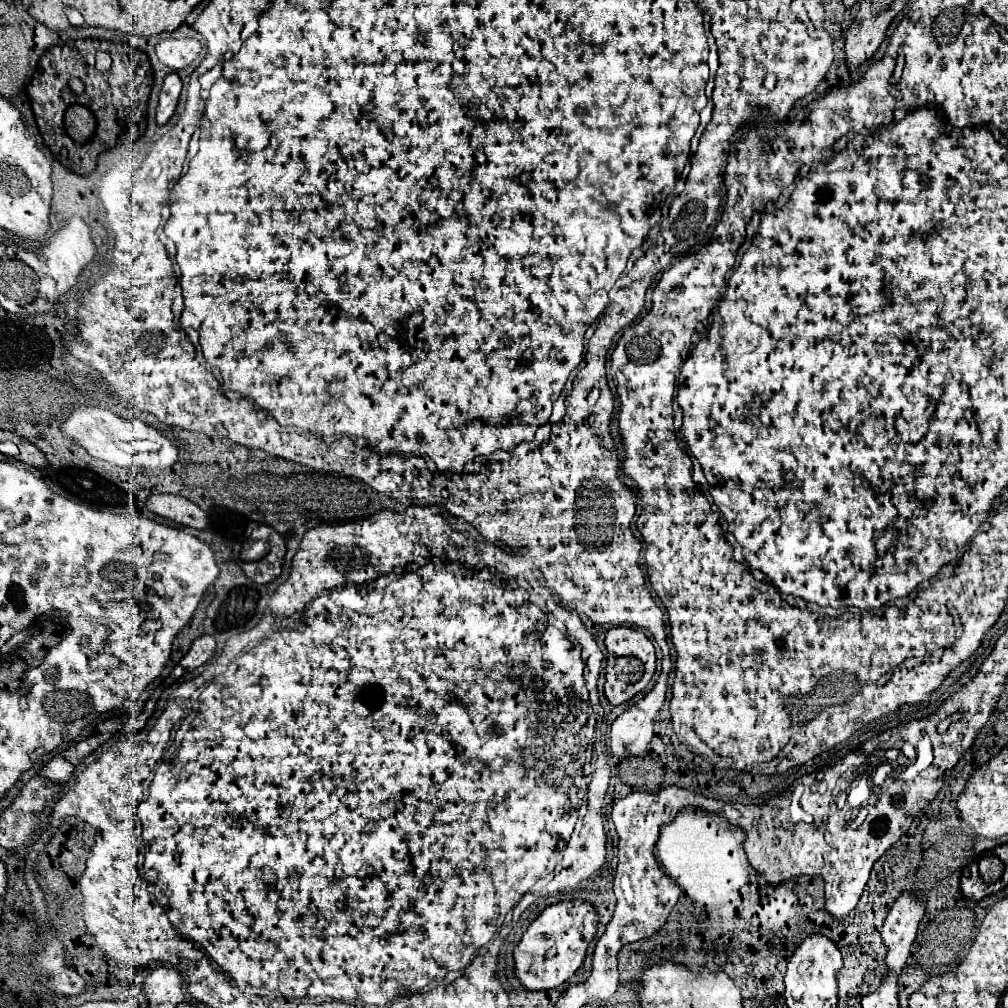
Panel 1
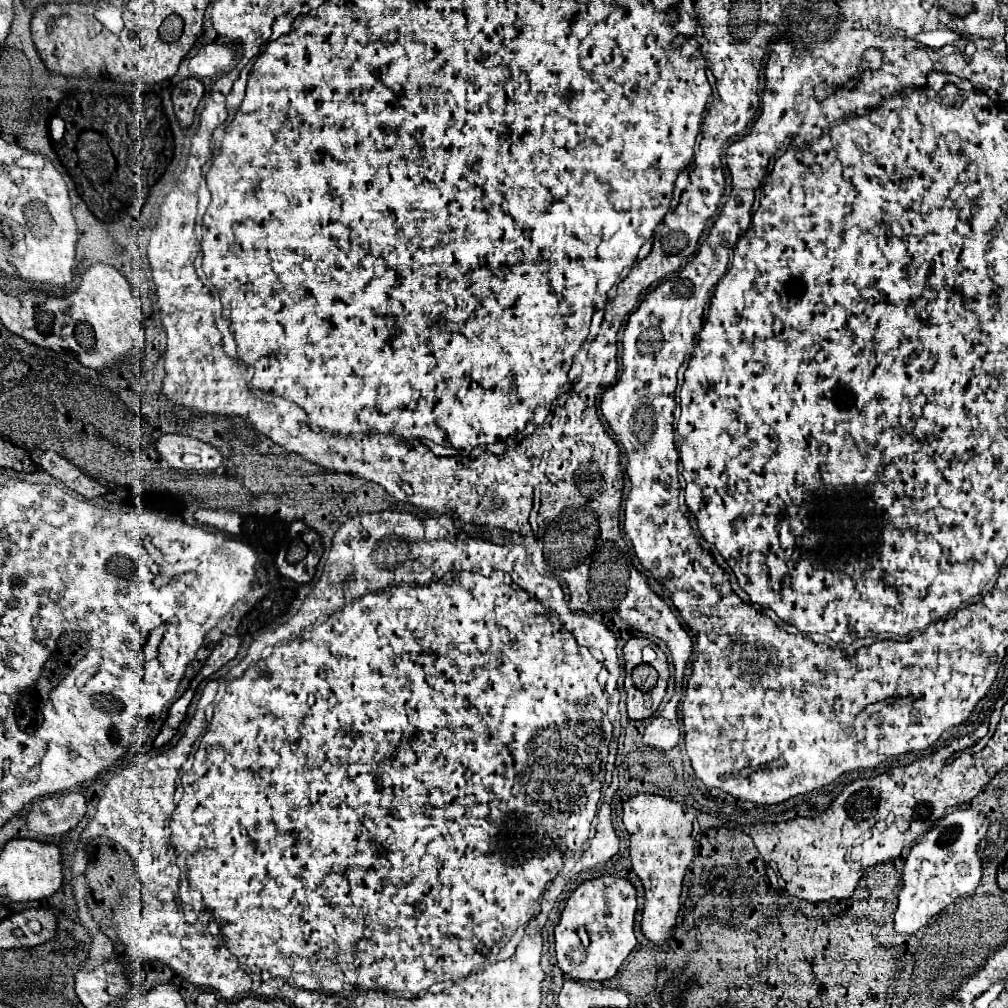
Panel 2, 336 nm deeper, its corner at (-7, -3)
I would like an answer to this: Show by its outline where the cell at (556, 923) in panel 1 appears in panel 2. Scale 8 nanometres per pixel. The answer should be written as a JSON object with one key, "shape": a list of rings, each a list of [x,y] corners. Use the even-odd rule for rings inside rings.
{"shape":[[[600,876],[580,884],[566,900],[566,908],[554,930],[554,952],[560,970],[578,982],[602,982],[612,978],[636,946],[636,910],[636,888],[626,878]]]}

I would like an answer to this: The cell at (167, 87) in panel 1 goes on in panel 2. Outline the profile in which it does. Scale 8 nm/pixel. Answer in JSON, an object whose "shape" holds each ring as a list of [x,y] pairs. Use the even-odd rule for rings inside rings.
{"shape":[[[186,78],[178,82],[178,86],[172,92],[172,102],[174,102],[174,112],[180,122],[180,128],[188,128],[194,120],[194,110],[204,94],[204,84],[196,78]]]}

